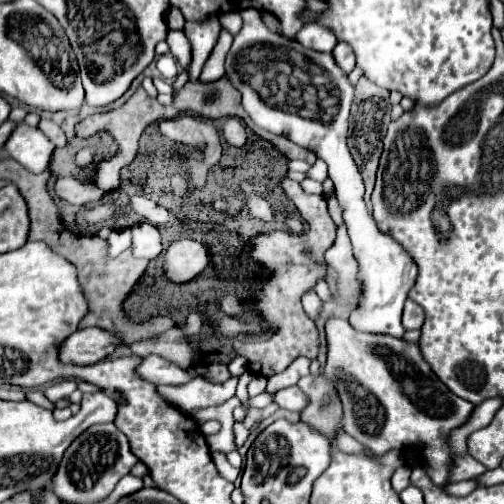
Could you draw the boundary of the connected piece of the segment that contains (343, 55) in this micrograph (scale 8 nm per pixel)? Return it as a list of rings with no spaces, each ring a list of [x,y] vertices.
[[[338,43],[332,51],[334,55],[334,61],[336,65],[348,75],[352,69],[354,69],[354,55],[352,55],[352,49],[346,45],[346,43]]]

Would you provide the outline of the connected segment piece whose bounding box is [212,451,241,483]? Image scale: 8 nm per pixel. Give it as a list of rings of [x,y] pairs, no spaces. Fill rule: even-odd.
[[[213,452],[212,458],[219,473],[230,482],[234,482],[240,475],[241,470],[233,467],[227,460],[226,454],[222,452]]]

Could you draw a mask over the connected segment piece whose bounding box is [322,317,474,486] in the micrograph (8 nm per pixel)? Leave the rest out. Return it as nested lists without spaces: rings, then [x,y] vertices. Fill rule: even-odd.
[[[330,317],[330,319],[326,321],[326,341],[328,341],[328,359],[326,359],[326,365],[324,365],[322,373],[326,375],[326,379],[330,379],[330,381],[334,383],[334,389],[336,389],[338,399],[340,399],[340,403],[342,403],[342,409],[344,409],[342,427],[344,427],[344,431],[346,431],[348,435],[352,435],[356,441],[360,441],[364,447],[372,449],[372,453],[386,453],[386,451],[390,451],[390,449],[402,449],[402,447],[412,445],[412,443],[418,443],[418,441],[424,443],[429,454],[424,454],[426,462],[423,468],[436,485],[445,486],[448,483],[450,460],[452,459],[452,457],[450,457],[450,451],[448,451],[448,447],[446,447],[446,437],[448,437],[448,433],[450,433],[454,427],[460,427],[460,425],[468,419],[468,415],[470,415],[470,411],[474,409],[474,405],[468,403],[468,401],[464,401],[464,399],[460,399],[460,397],[456,397],[456,395],[438,379],[438,375],[432,371],[432,367],[430,367],[430,365],[426,363],[426,359],[422,357],[422,351],[420,351],[418,343],[414,343],[414,341],[404,341],[404,339],[392,337],[392,335],[356,331],[346,319],[338,319],[338,317]]]

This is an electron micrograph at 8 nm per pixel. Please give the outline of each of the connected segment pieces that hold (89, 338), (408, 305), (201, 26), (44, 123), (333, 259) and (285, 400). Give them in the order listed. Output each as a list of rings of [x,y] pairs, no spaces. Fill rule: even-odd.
[[[90,327],[66,337],[58,347],[58,359],[72,365],[94,365],[110,355],[118,345],[120,339],[116,335]]]
[[[406,299],[404,313],[402,313],[402,323],[408,331],[410,329],[420,329],[424,325],[424,309],[420,305],[416,305],[412,299]]]
[[[208,15],[204,21],[186,21],[184,31],[192,43],[192,59],[187,72],[190,81],[197,81],[218,39],[218,17]]]
[[[42,119],[42,121],[38,123],[38,129],[40,129],[56,147],[64,147],[64,145],[66,145],[66,137],[64,137],[62,129],[60,129],[56,123],[52,123],[52,121],[48,121],[48,119]]]
[[[342,225],[338,229],[338,237],[334,245],[324,253],[326,265],[336,271],[336,287],[338,295],[336,299],[342,301],[342,305],[352,311],[356,309],[358,301],[362,299],[362,283],[358,279],[358,263],[352,253],[352,243],[346,235],[346,227]]]
[[[286,387],[286,389],[280,389],[276,393],[276,399],[274,399],[280,407],[284,409],[290,409],[290,411],[302,411],[306,405],[308,405],[308,399],[304,397],[304,393],[298,389],[298,387]]]

